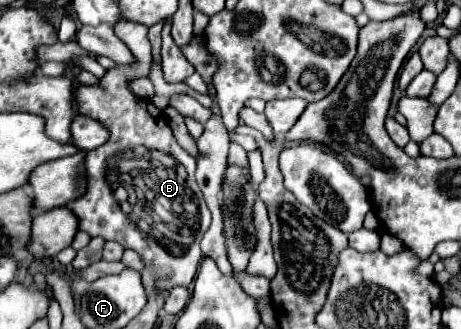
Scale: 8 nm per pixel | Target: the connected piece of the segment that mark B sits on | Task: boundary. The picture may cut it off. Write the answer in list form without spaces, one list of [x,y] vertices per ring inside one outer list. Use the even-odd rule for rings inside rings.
[[[120,20],[114,30],[138,62],[134,66],[108,70],[96,86],[76,88],[78,112],[104,122],[110,130],[110,142],[88,152],[86,174],[90,190],[82,198],[66,204],[66,208],[78,214],[80,230],[90,236],[122,242],[122,246],[142,256],[146,264],[142,278],[148,292],[156,288],[168,292],[174,286],[188,286],[194,280],[202,258],[200,240],[212,222],[212,214],[194,180],[196,160],[176,142],[162,110],[152,102],[138,100],[128,88],[130,80],[148,76],[150,72],[152,48],[148,42],[148,26]],[[118,188],[126,190],[126,202],[130,202],[128,214],[122,210],[122,200],[116,198]]]

